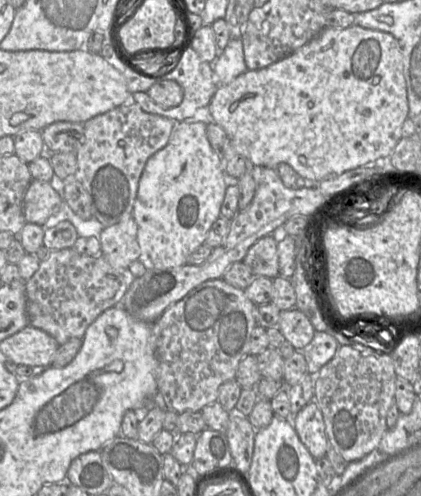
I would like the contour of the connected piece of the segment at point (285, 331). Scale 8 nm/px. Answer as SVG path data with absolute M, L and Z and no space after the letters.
M296 307L280 312L277 327L296 350L308 345L316 332L308 317Z

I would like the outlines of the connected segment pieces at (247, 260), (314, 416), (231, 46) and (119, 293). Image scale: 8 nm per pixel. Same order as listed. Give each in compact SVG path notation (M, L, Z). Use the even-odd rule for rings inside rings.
M269 234L257 240L242 260L256 276L275 278L279 276L277 241Z
M310 401L296 415L292 416L292 425L301 442L314 458L325 457L329 448L322 412L315 401Z
M231 39L224 49L217 47L212 67L217 87L231 82L248 70L244 60L242 39Z
M71 248L54 250L40 261L38 270L25 281L26 311L29 324L51 335L59 345L71 338L82 339L88 326L106 309L118 305L128 286L123 271L115 269L103 255L83 255Z

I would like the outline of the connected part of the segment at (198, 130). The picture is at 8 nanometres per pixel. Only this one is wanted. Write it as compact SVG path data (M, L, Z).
M189 119L175 122L168 143L147 160L140 177L132 216L138 227L138 244L154 268L168 269L185 265L188 257L204 243L212 224L220 216L227 186L220 159L207 138L206 127L204 122Z

